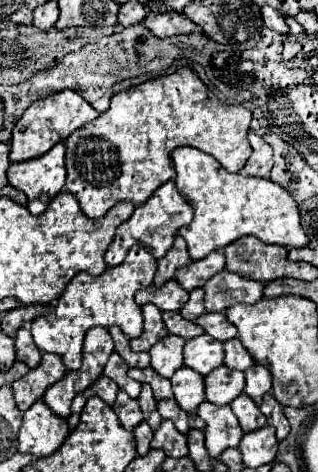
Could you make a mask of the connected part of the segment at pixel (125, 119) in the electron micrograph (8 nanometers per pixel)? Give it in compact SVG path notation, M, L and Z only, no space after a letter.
M179 68L173 74L165 74L153 80L147 80L129 90L117 92L111 98L111 106L99 114L87 126L71 132L65 140L65 166L67 166L67 184L65 190L71 192L85 216L101 218L113 208L119 200L129 200L135 206L143 204L161 184L175 176L171 162L171 152L177 146L195 146L219 160L219 164L229 172L239 172L247 158L251 156L251 144L247 140L251 112L245 106L229 106L231 112L211 110L207 102L207 86L191 68Z

